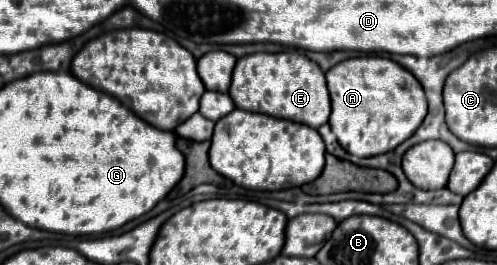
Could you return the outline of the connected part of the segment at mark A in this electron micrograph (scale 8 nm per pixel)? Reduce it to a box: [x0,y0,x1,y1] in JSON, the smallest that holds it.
[326,58,428,156]

